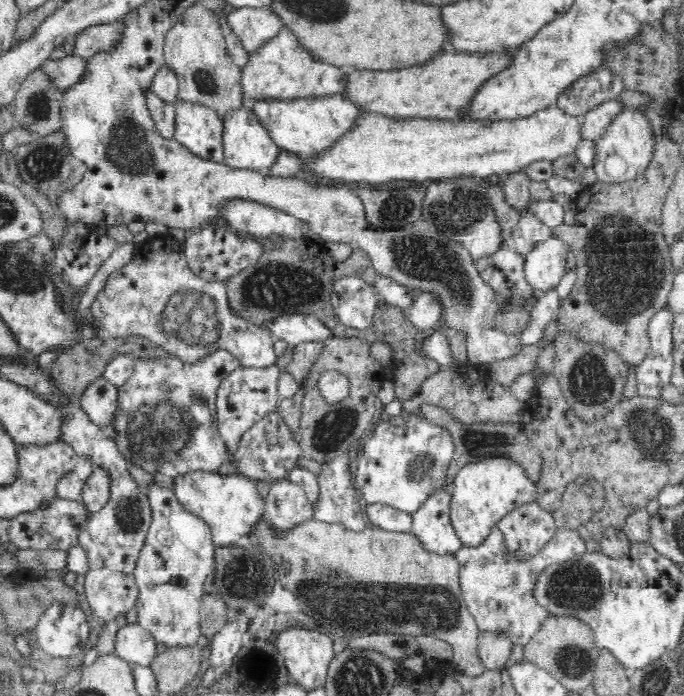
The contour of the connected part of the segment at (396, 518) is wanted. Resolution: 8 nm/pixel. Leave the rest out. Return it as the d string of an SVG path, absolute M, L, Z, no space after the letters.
M365 504L366 518L371 526L392 532L412 532L413 516L387 505Z

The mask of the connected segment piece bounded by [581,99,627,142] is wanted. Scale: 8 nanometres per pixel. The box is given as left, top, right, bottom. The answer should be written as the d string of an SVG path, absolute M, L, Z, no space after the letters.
M612 99L593 108L581 117L585 139L600 141L607 132L608 126L616 120L616 116L620 116L620 113L626 110L626 104L621 99Z

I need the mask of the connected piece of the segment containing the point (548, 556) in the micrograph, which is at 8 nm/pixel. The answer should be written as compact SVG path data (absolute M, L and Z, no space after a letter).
M498 525L492 527L481 545L462 545L457 550L461 599L474 618L480 635L496 633L512 645L524 646L539 632L551 614L534 596L544 570L554 564L564 565L581 559L587 552L586 542L575 530L558 528L554 535L538 554L525 562L504 561L504 535Z

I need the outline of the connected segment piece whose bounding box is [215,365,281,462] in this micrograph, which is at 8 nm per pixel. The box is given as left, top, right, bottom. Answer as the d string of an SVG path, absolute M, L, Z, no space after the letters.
M276 365L264 368L248 368L241 366L238 370L227 374L217 390L215 405L217 408L217 429L224 443L225 462L234 462L234 454L244 434L257 422L265 419L280 401L277 394L276 377L280 369Z

